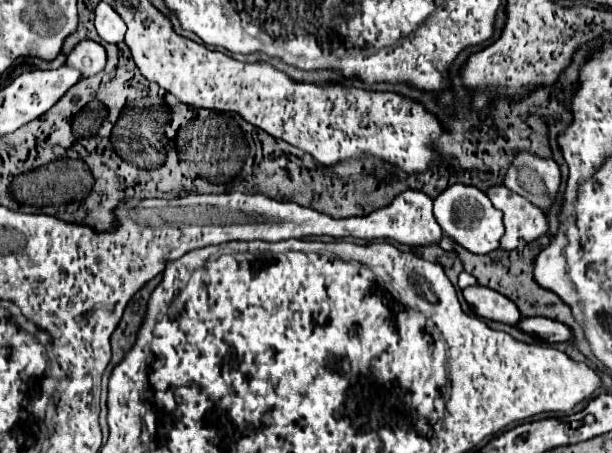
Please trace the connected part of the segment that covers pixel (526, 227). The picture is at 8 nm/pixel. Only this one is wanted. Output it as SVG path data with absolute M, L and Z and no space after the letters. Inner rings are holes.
M493 185L485 191L485 195L503 213L505 225L505 237L501 237L503 249L517 249L545 235L547 231L545 213L529 199L509 191L505 185Z

